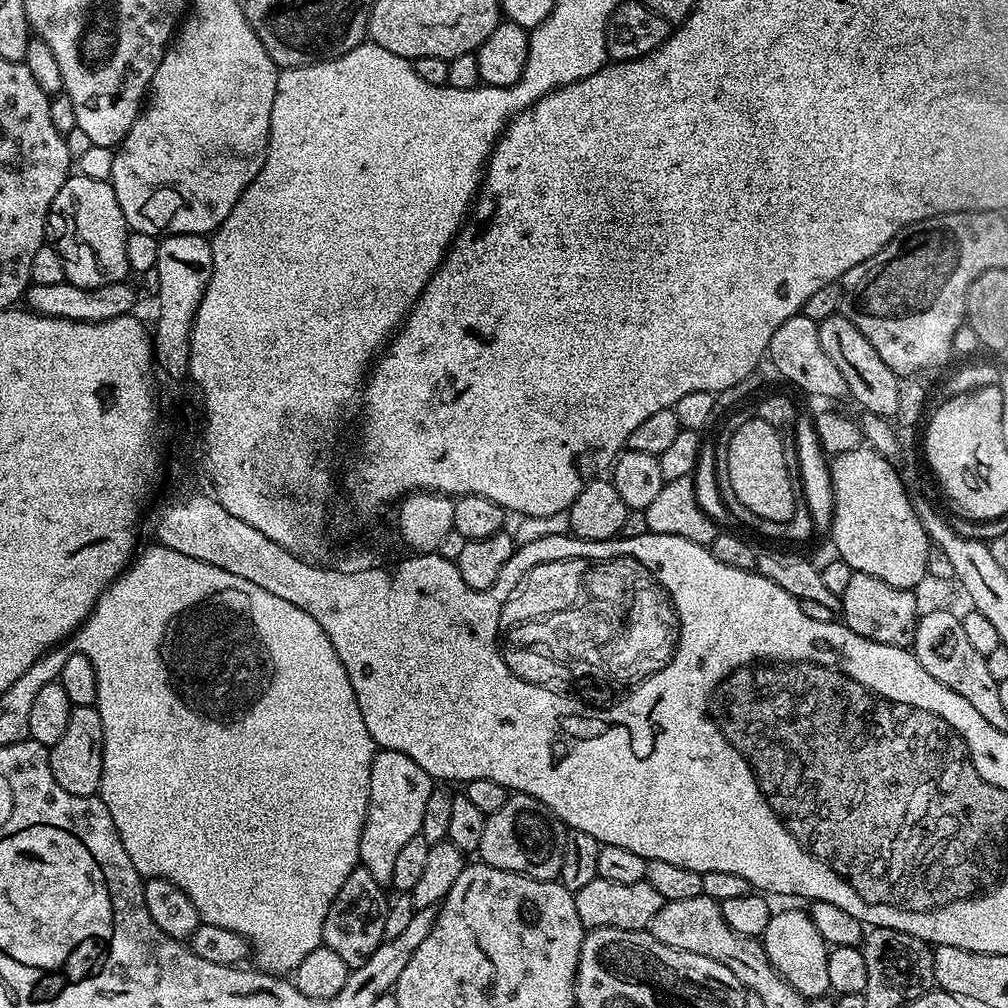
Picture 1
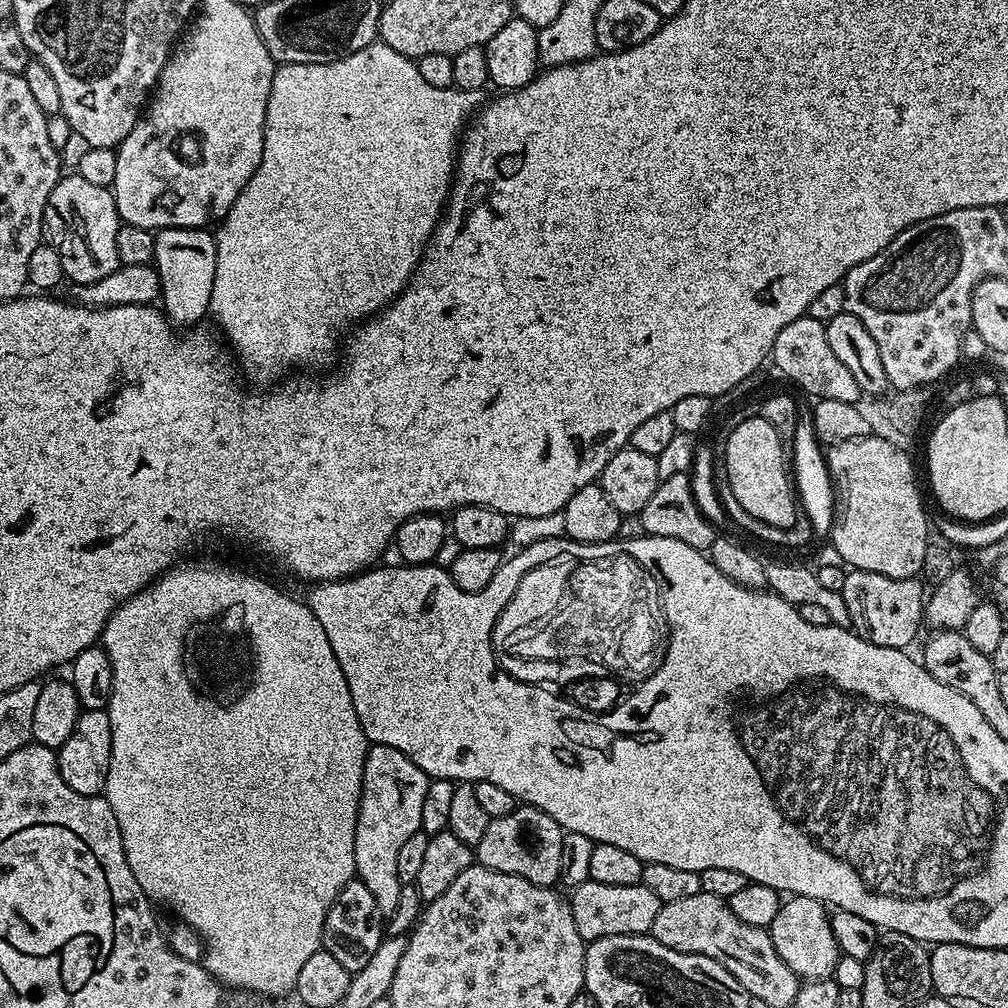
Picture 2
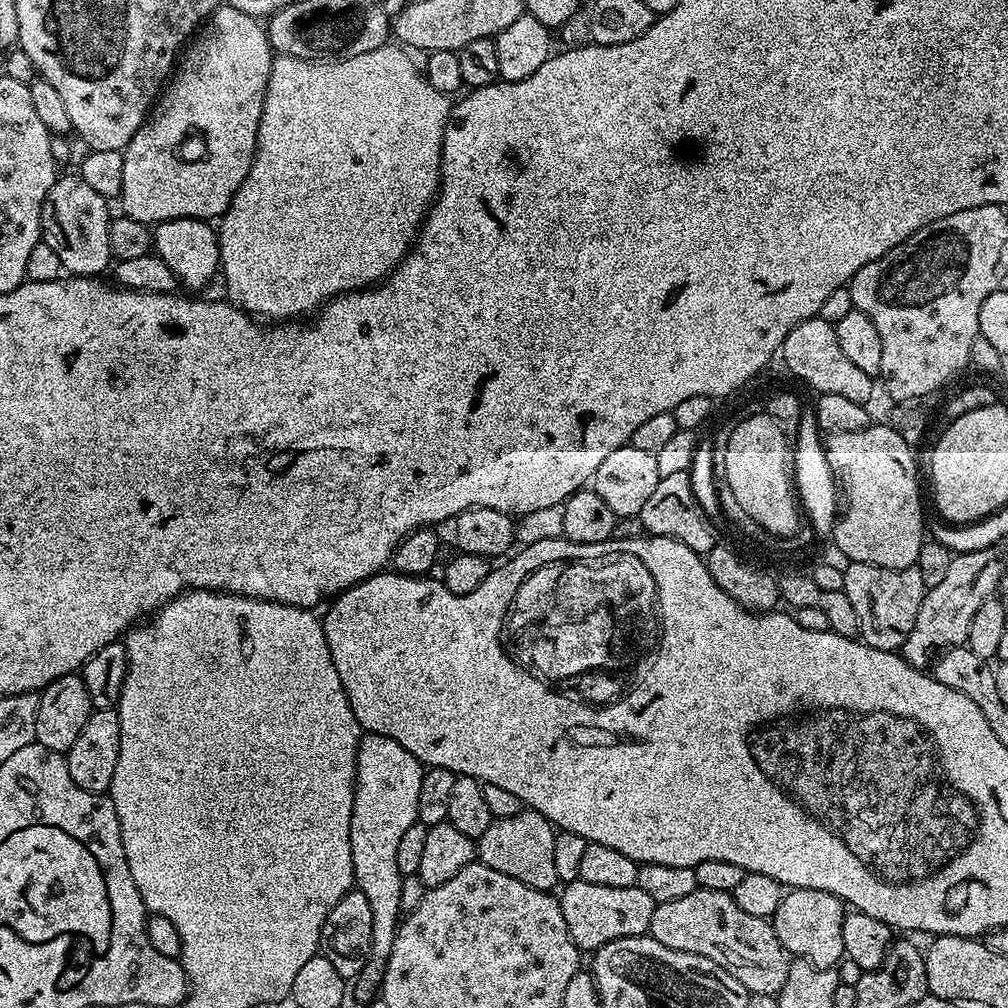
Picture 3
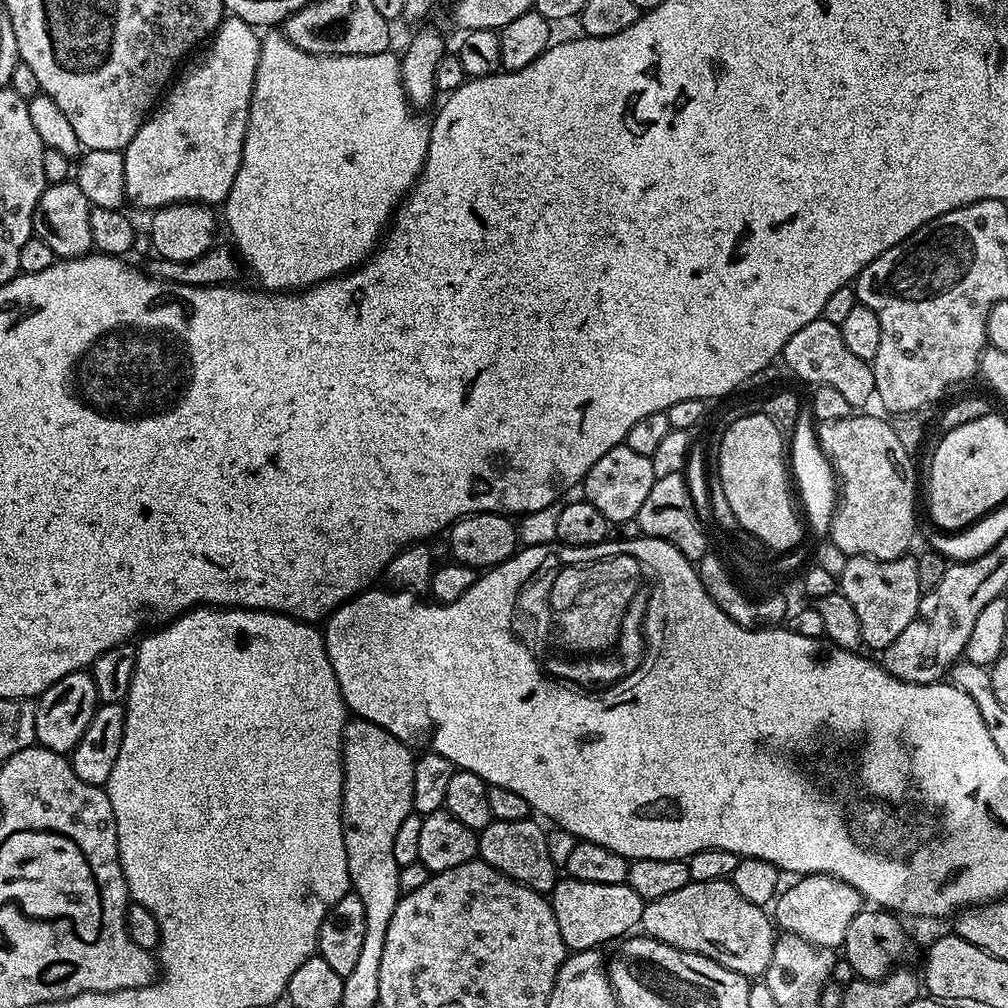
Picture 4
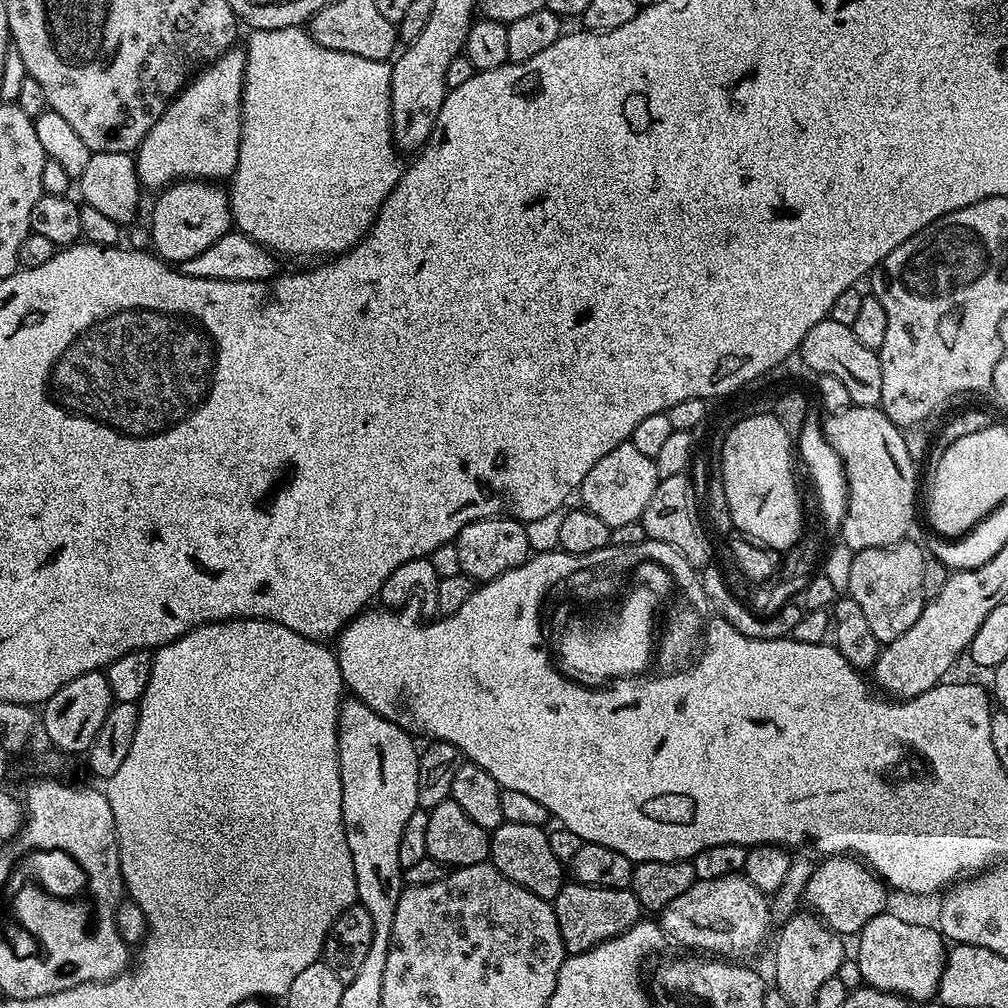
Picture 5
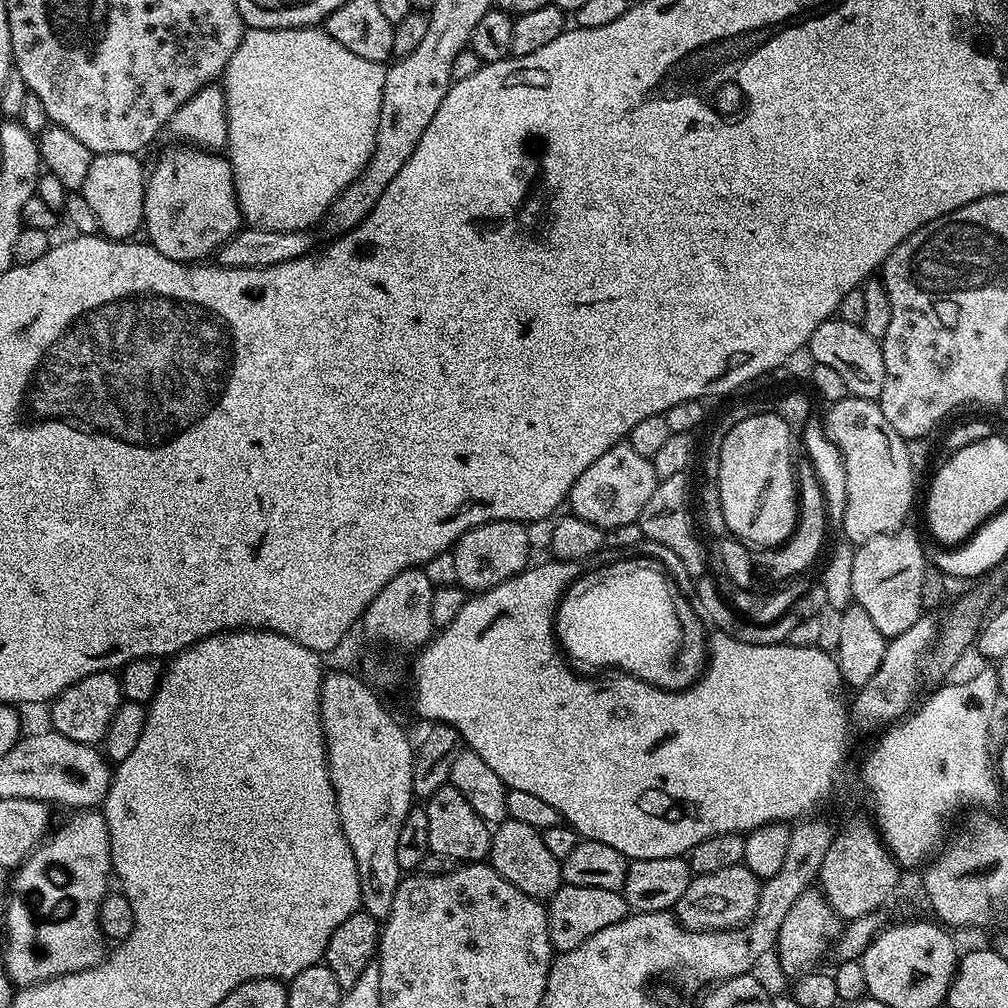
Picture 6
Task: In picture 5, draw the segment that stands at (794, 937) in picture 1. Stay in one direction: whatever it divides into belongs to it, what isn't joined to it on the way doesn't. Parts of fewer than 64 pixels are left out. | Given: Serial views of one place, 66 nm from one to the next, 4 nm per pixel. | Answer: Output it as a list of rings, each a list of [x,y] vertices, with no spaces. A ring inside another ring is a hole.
[[[851,855],[830,856],[819,861],[806,882],[803,903],[841,937],[855,937],[878,913],[889,907],[890,889],[863,860]]]

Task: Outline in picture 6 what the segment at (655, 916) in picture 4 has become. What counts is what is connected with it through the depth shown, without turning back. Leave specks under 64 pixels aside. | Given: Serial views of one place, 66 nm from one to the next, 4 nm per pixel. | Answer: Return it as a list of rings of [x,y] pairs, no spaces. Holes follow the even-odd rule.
[[[743,862],[726,866],[726,870],[714,870],[714,874],[693,875],[686,894],[674,909],[674,915],[683,928],[690,932],[721,932],[738,928],[752,919],[758,906],[762,881]]]

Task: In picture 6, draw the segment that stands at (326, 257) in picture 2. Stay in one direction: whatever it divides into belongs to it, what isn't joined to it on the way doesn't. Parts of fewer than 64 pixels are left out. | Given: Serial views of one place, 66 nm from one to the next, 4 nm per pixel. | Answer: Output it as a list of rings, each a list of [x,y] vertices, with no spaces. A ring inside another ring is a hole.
[[[323,27],[310,28],[248,28],[244,40],[234,50],[234,58],[230,58],[228,68],[222,77],[226,114],[228,115],[228,143],[226,159],[232,166],[232,177],[236,187],[236,201],[240,207],[240,215],[245,225],[262,230],[280,230],[282,232],[303,232],[312,230],[324,219],[326,210],[338,198],[338,194],[350,182],[360,176],[360,171],[368,164],[374,150],[374,142],[378,134],[378,118],[382,110],[382,90],[384,89],[384,64],[370,62],[366,58],[358,58],[358,54],[350,54],[342,42],[334,42]]]

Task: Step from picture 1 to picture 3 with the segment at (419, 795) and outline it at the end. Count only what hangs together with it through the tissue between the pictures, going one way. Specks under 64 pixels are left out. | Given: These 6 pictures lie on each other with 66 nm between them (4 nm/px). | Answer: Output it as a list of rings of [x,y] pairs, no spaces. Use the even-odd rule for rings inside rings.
[[[361,735],[356,755],[356,792],[354,810],[350,818],[350,850],[352,851],[352,879],[355,887],[370,901],[370,914],[374,914],[372,953],[366,966],[355,981],[356,996],[364,1002],[377,995],[384,978],[384,967],[394,946],[396,931],[400,928],[402,913],[402,882],[398,870],[398,841],[402,834],[417,823],[418,794],[422,790],[425,769],[394,738]]]

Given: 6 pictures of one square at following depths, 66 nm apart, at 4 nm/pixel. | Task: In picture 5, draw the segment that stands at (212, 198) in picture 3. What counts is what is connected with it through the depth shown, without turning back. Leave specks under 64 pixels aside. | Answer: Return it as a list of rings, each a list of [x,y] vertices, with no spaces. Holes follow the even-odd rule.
[[[233,46],[229,48],[226,54],[218,57],[213,64],[196,73],[191,80],[185,84],[183,90],[179,92],[176,99],[169,104],[167,110],[162,114],[162,118],[158,118],[158,122],[154,122],[154,126],[146,134],[146,138],[140,144],[134,153],[136,161],[136,173],[140,179],[141,185],[145,189],[156,188],[155,190],[163,190],[169,184],[176,183],[177,180],[206,180],[209,182],[224,182],[231,177],[238,166],[238,146],[240,145],[240,99],[244,93],[244,52],[239,47]]]

